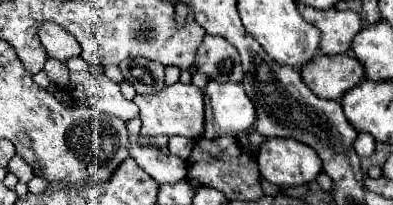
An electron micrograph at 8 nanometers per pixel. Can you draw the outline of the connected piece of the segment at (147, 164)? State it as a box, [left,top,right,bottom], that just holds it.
[128,118,188,184]

